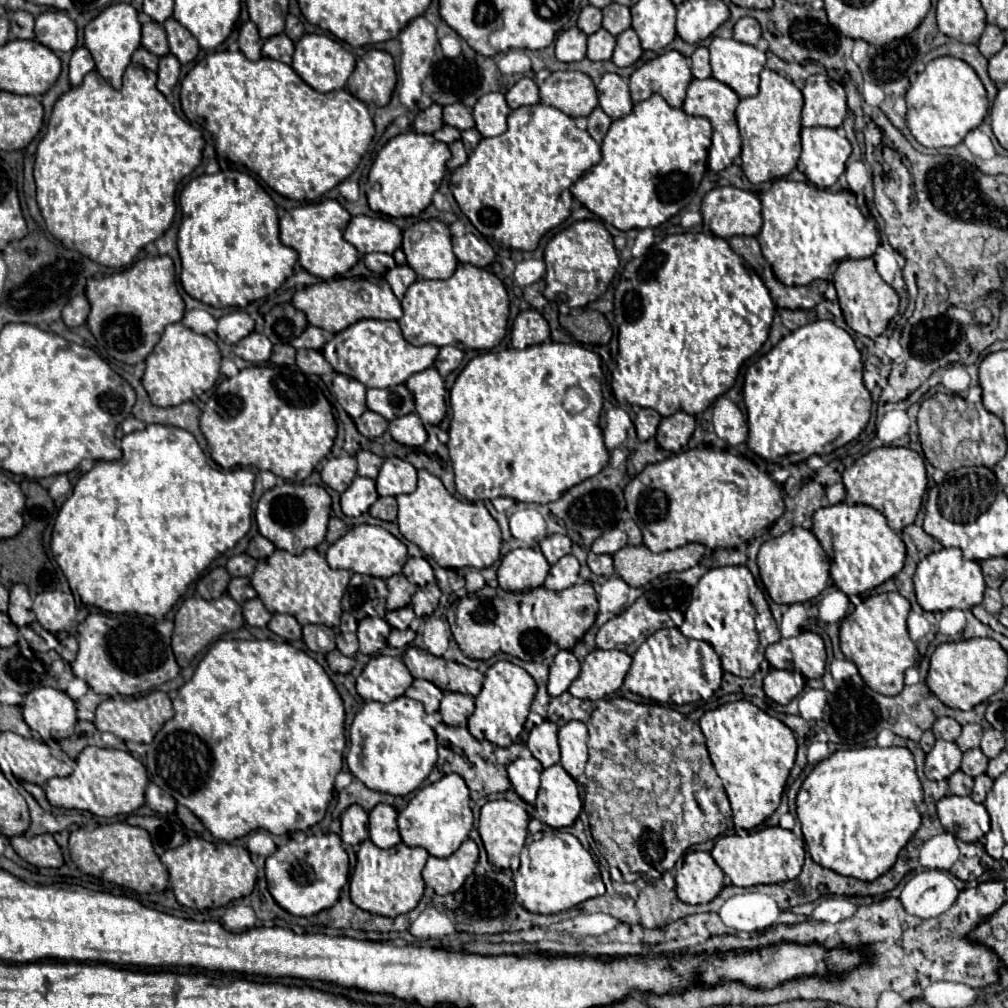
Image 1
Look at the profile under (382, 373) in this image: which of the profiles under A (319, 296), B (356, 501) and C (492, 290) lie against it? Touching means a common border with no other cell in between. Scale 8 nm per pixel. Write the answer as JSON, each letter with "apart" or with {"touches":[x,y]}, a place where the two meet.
{"A":{"touches":[365,318]},"B":"apart","C":{"touches":[412,343]}}

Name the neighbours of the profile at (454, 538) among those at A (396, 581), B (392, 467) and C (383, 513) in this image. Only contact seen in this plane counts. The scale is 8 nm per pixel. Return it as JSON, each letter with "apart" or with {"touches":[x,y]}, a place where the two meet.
{"A":"apart","B":{"touches":[415,487]},"C":{"touches":[397,508]}}

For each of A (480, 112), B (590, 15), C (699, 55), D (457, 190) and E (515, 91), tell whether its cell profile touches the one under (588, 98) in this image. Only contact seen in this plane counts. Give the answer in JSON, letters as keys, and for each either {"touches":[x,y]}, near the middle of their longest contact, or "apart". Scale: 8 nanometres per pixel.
{"A":"apart","B":"apart","C":"apart","D":{"touches":[558,109]},"E":{"touches":[538,93]}}

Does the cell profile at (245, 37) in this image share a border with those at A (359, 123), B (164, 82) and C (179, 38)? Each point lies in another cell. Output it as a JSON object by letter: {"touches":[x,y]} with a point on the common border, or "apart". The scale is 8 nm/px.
{"A":{"touches":[247,57]},"B":"apart","C":"apart"}

